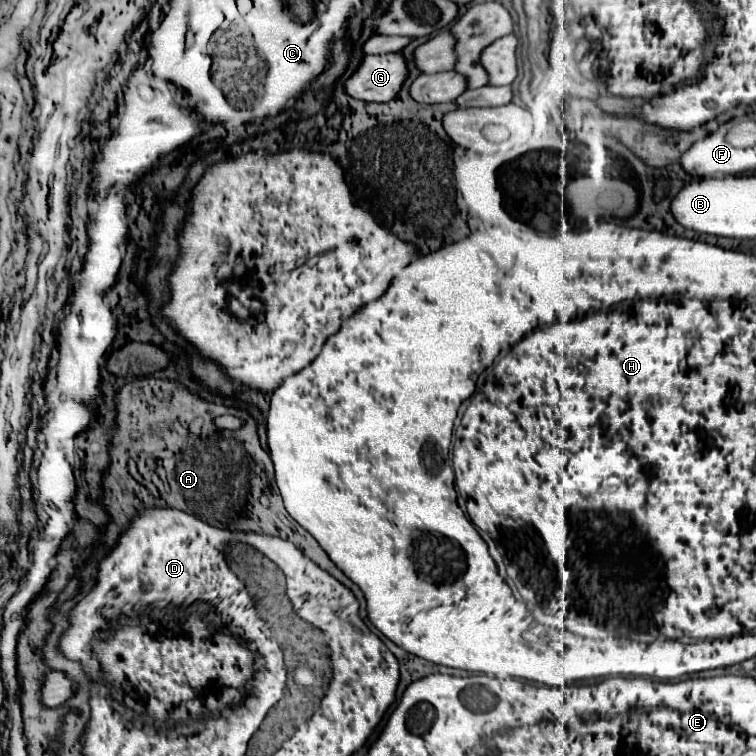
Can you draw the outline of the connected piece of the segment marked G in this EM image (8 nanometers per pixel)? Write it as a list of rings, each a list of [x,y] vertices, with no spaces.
[[[401,53],[367,55],[345,83],[345,89],[355,99],[387,103],[399,95],[407,75],[409,69]]]

